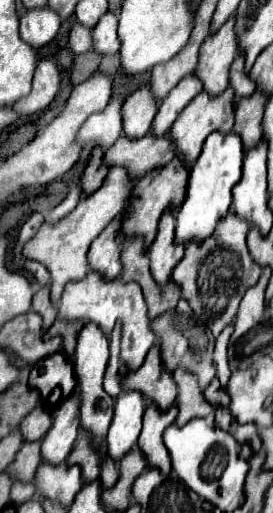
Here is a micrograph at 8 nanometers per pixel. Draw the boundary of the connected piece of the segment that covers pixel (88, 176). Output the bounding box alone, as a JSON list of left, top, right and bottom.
[82,146,108,194]

